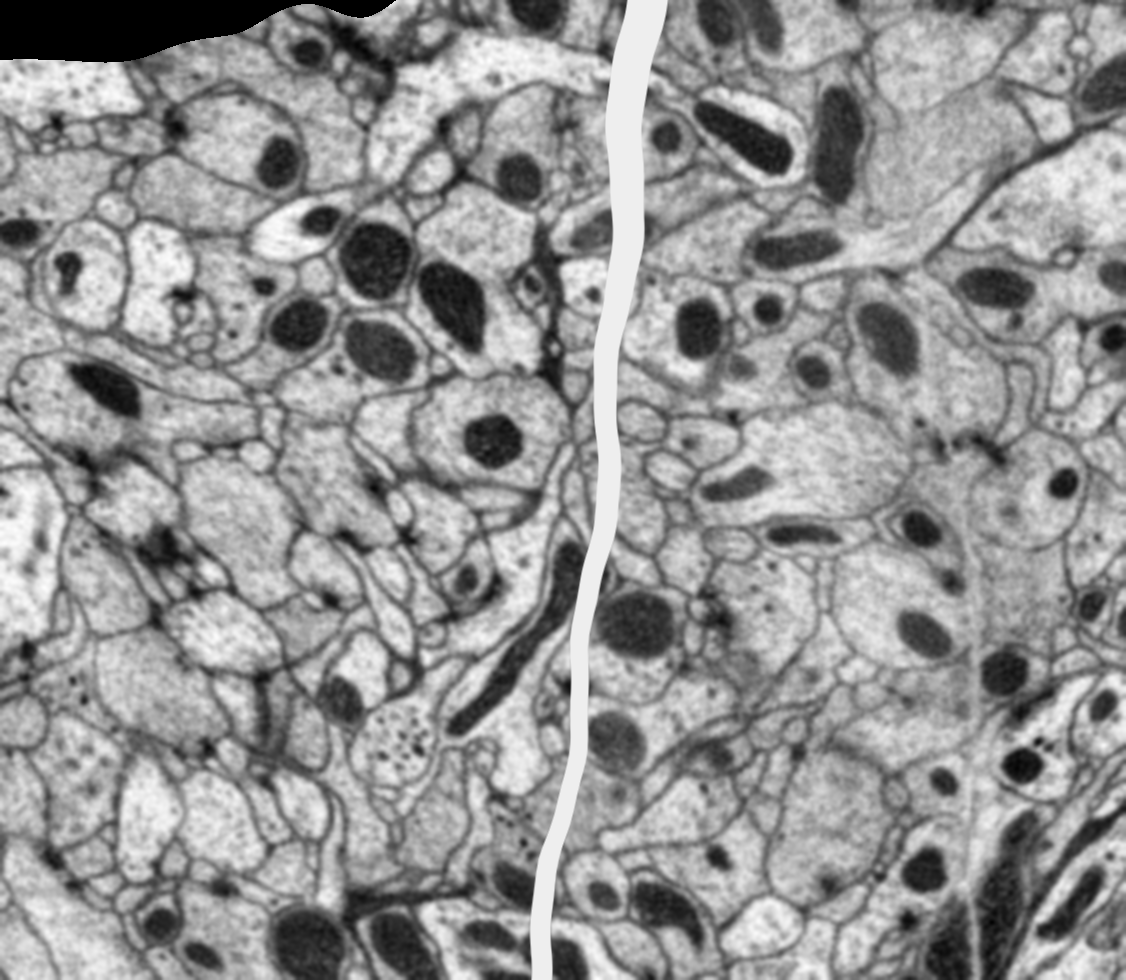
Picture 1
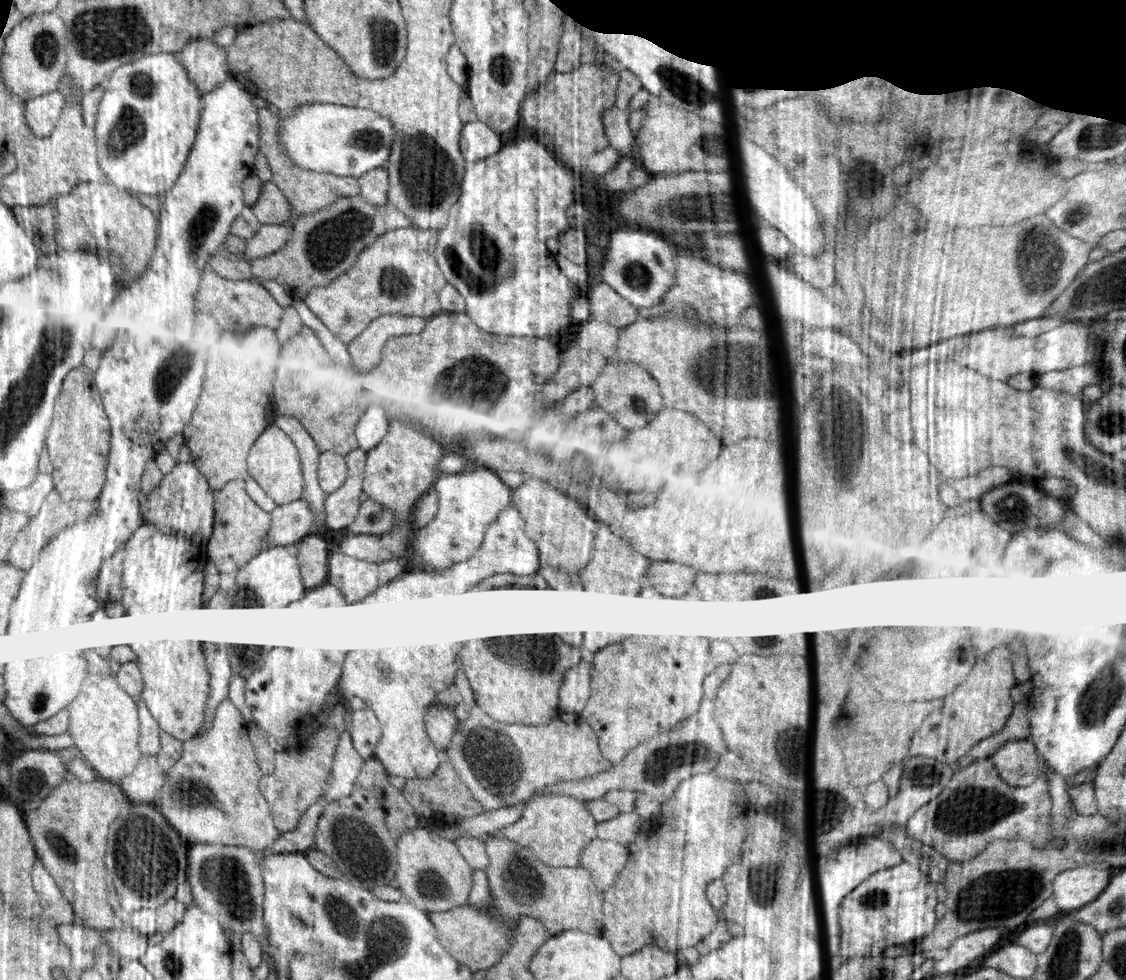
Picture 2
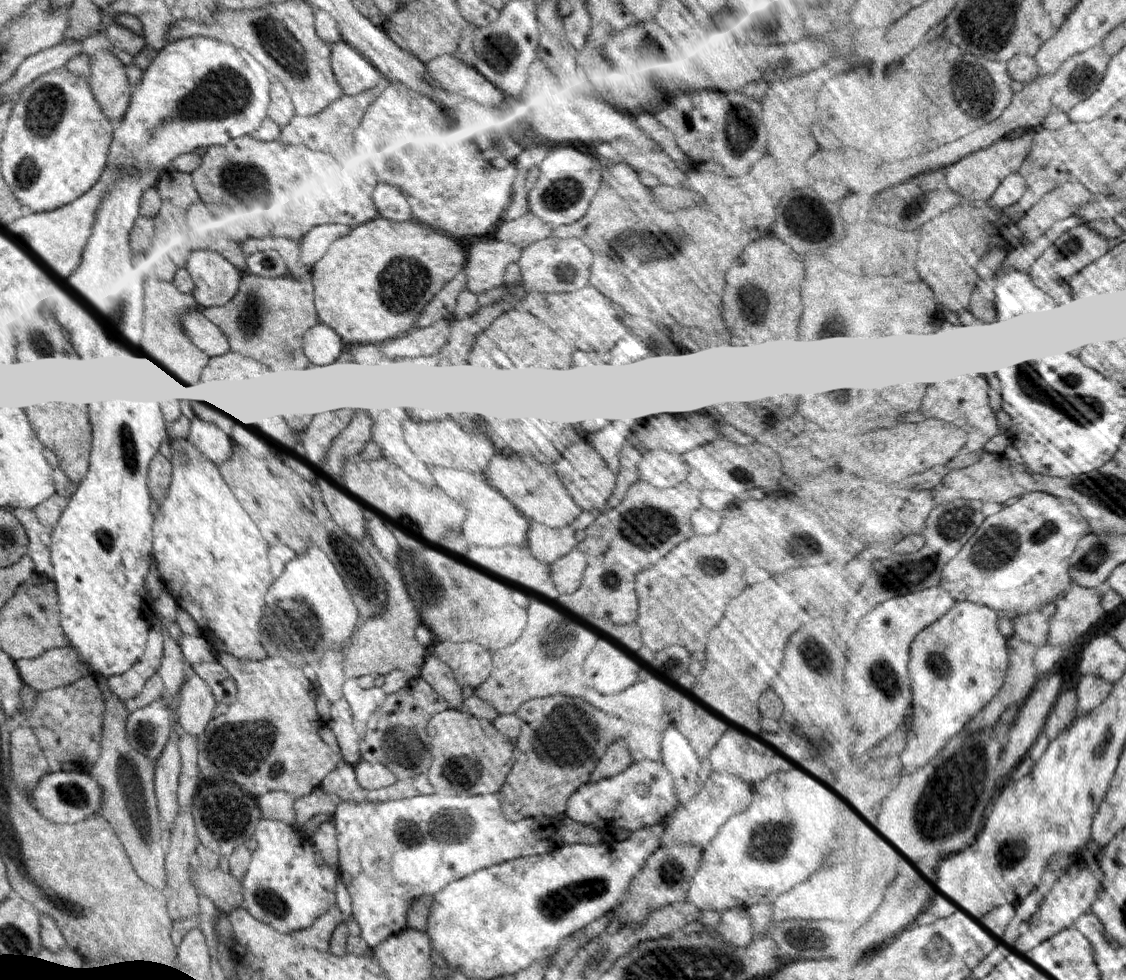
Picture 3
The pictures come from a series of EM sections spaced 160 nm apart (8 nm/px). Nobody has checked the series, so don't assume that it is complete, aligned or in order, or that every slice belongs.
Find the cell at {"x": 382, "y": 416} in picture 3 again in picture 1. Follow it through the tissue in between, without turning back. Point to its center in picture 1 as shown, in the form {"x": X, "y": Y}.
{"x": 520, "y": 553}

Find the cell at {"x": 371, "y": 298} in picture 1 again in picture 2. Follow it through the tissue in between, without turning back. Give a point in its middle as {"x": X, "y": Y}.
{"x": 285, "y": 64}

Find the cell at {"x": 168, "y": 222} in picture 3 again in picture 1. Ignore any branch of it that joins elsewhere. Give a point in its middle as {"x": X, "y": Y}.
{"x": 83, "y": 407}

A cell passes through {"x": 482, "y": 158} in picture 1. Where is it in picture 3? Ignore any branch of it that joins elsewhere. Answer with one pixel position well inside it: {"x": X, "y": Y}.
{"x": 430, "y": 26}

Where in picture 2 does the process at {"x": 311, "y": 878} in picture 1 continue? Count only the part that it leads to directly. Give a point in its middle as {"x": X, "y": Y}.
{"x": 143, "y": 787}

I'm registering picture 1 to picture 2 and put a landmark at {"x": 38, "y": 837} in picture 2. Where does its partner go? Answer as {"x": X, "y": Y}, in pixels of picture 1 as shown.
{"x": 204, "y": 968}

